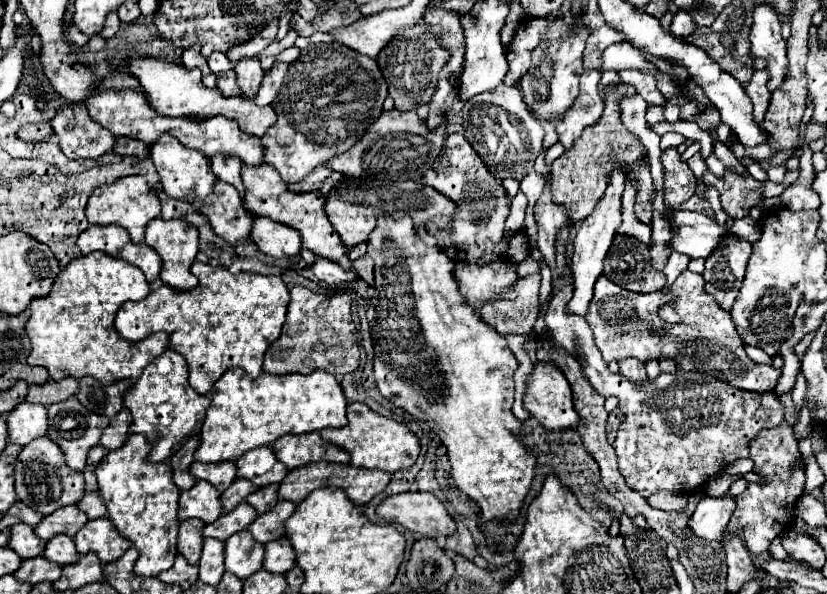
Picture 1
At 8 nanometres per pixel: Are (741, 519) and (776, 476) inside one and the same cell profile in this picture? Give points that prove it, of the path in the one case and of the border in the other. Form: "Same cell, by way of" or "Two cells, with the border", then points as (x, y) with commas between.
Same cell, by way of (747, 506), (759, 495)

